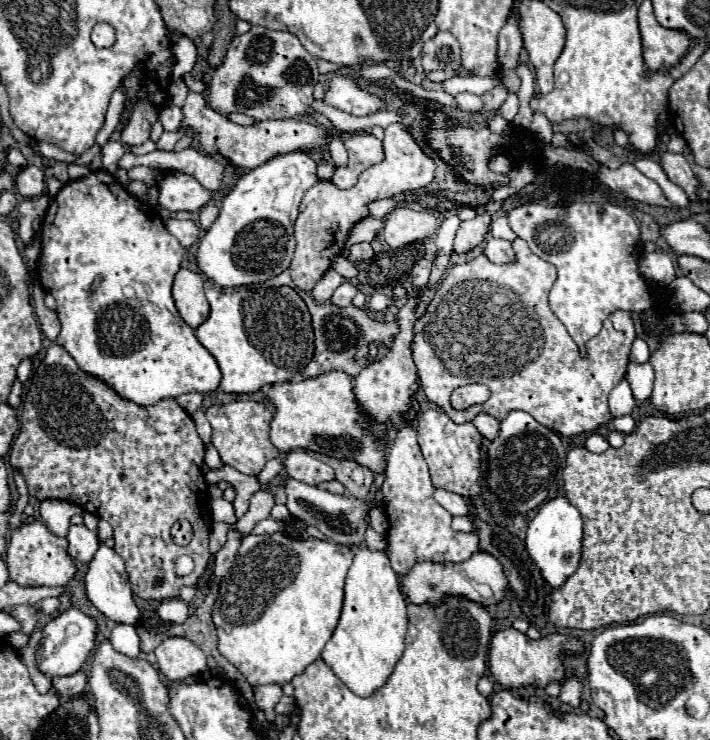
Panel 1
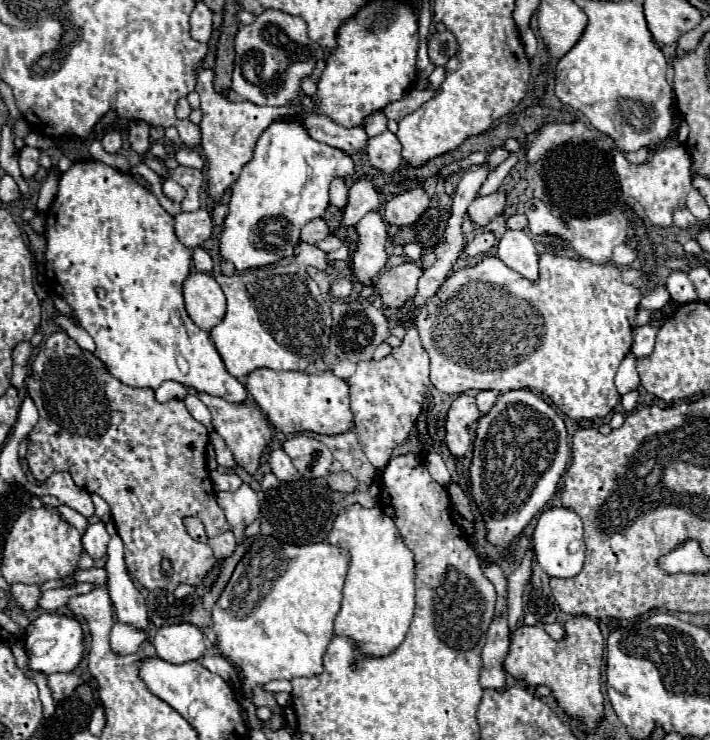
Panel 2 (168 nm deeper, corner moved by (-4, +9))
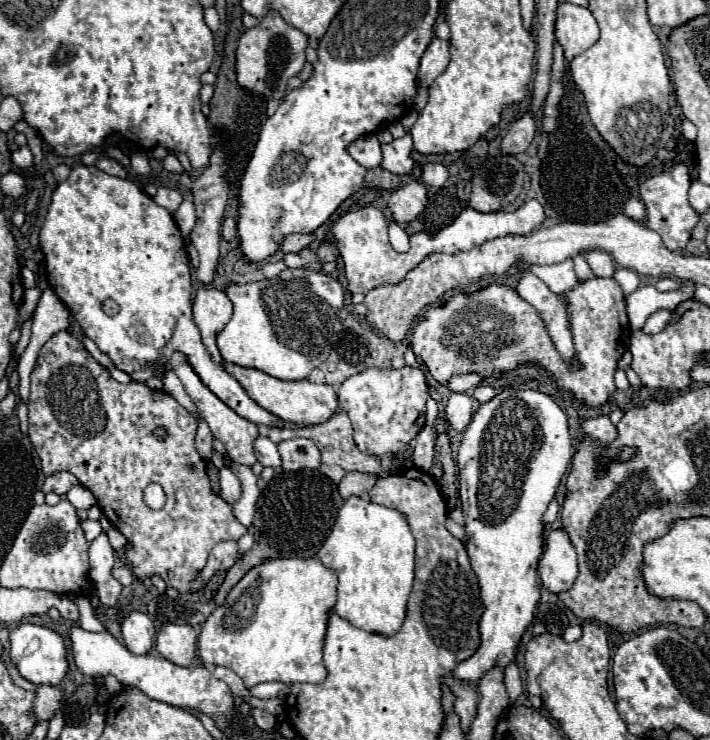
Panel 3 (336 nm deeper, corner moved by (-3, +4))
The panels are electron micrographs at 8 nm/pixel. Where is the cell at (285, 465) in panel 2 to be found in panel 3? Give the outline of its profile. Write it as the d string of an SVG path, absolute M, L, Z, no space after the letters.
M257 437L255 441L255 455L257 455L257 461L263 465L263 467L281 467L281 457L279 457L279 451L277 451L277 445L269 441L269 437Z

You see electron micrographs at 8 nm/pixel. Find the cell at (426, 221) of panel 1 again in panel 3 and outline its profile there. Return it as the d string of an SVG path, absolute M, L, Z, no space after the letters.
M411 181L409 185L391 193L389 209L393 213L393 219L399 225L403 225L403 223L411 223L425 209L425 203L427 203L425 185L419 181Z

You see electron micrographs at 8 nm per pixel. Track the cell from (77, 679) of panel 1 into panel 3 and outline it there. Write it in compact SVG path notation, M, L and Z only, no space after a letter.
M41 685L37 689L37 699L35 699L35 715L39 721L51 719L63 705L63 689L61 687L51 687L51 685Z

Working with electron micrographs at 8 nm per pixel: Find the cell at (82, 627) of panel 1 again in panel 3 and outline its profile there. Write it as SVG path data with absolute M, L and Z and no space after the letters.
M23 623L11 631L11 661L17 665L19 673L37 685L59 685L61 679L69 673L69 659L67 647L63 637L47 627Z

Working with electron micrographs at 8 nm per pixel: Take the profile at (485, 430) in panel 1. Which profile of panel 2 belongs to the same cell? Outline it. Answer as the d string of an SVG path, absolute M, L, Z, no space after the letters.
M480 390L478 396L476 396L476 404L478 404L478 410L484 414L488 412L488 408L492 408L492 404L496 402L498 398L498 392L496 390Z

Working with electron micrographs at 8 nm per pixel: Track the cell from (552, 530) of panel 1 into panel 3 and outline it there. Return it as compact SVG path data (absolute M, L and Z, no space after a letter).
M549 529L545 533L545 549L539 559L539 577L551 593L567 591L577 579L577 553L565 529Z

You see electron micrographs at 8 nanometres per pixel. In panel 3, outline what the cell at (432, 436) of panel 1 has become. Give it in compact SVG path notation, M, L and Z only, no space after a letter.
M453 393L445 405L445 419L453 429L465 429L471 423L473 413L473 399L465 393Z

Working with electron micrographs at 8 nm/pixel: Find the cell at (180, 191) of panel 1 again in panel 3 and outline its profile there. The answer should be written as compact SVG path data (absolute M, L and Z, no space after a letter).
M159 187L159 191L157 191L157 195L153 197L153 201L155 201L157 205L165 207L169 213L173 213L173 211L181 205L183 195L181 195L179 191L175 191L175 189L169 189L169 187Z

